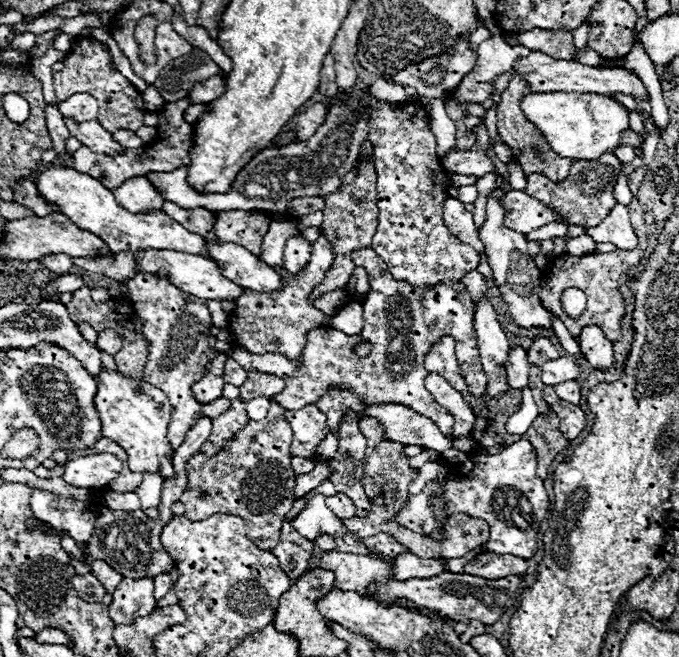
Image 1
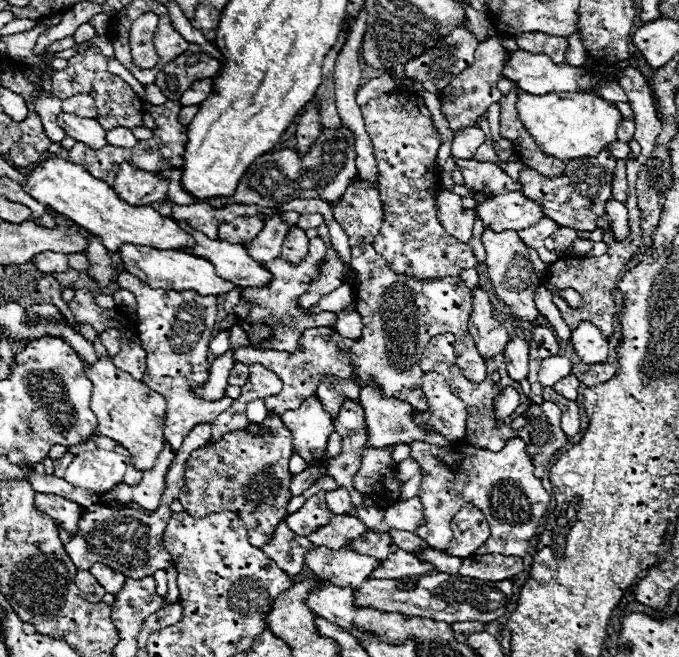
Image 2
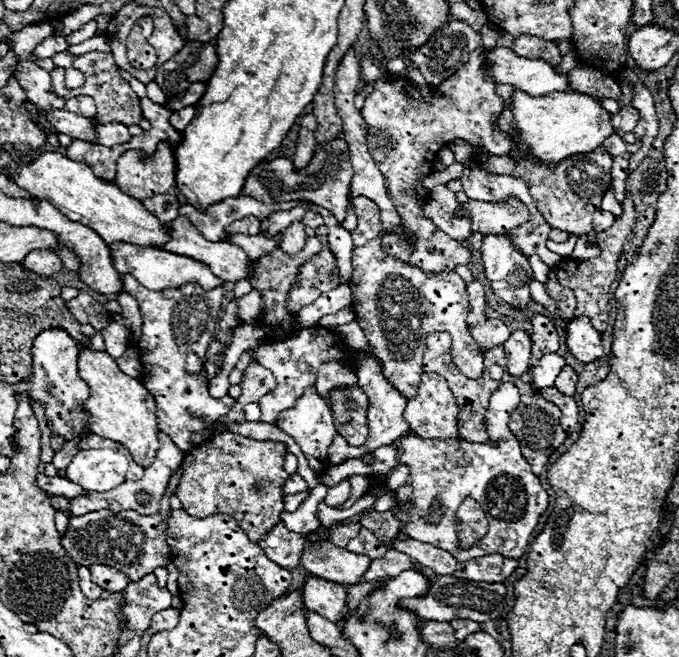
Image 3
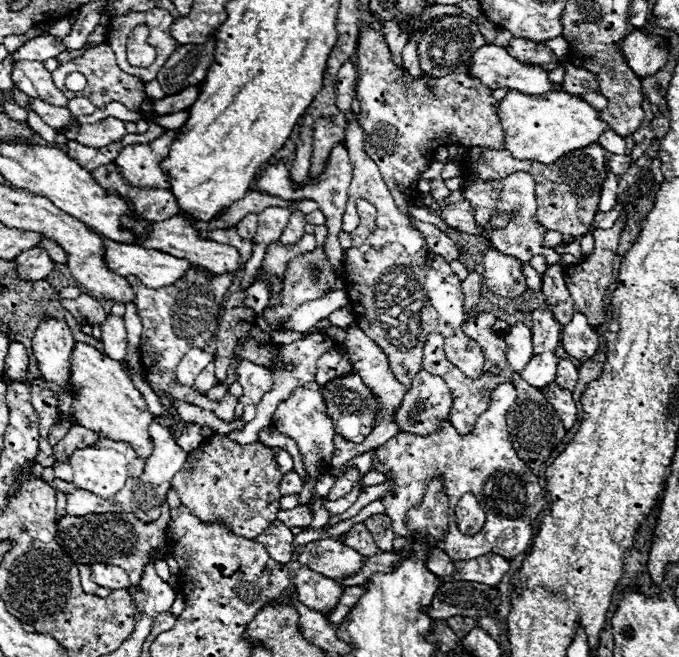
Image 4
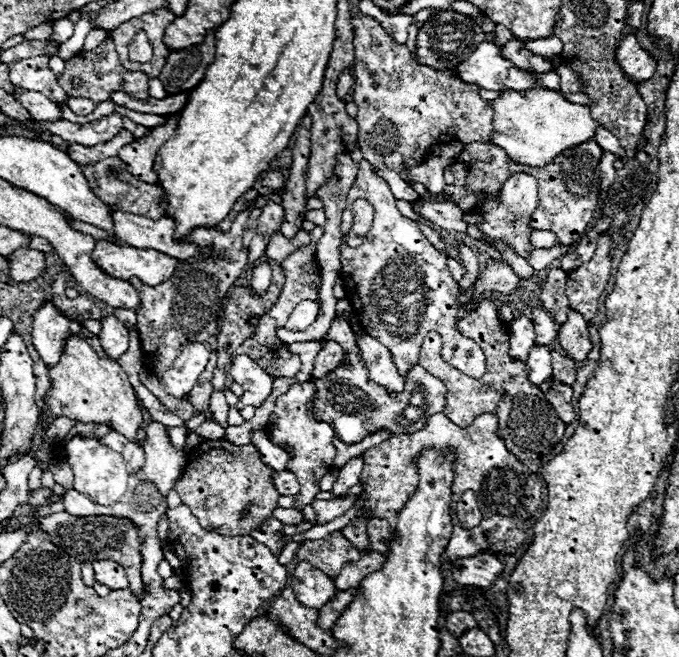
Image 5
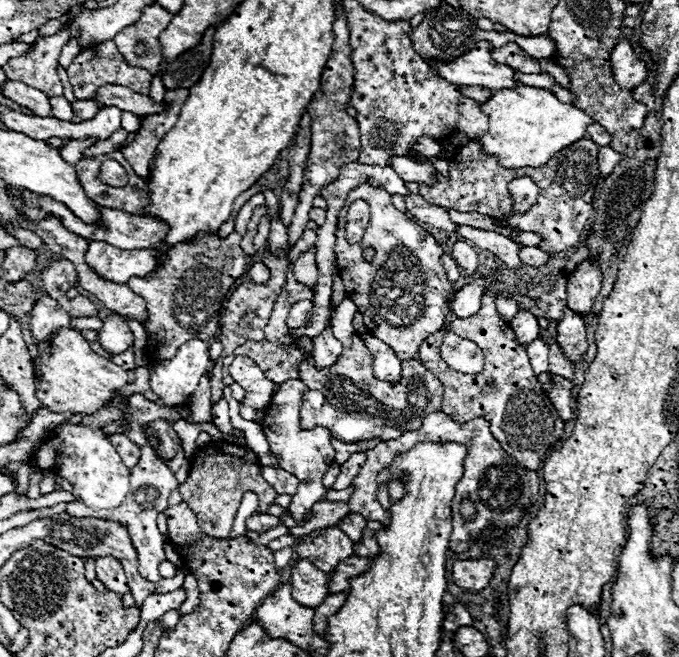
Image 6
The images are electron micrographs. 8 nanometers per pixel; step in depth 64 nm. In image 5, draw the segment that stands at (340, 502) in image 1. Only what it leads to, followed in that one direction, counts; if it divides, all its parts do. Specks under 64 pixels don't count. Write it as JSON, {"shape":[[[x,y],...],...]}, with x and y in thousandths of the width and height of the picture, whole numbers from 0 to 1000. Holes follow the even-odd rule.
{"shape":[[[524,694],[524,697],[513,700],[513,706],[507,706],[507,709],[498,715],[498,731],[492,734],[489,752],[492,752],[492,755],[504,755],[504,752],[510,752],[521,737],[527,737],[527,734],[530,734],[530,721],[533,721],[533,709],[536,709],[533,694]]]}

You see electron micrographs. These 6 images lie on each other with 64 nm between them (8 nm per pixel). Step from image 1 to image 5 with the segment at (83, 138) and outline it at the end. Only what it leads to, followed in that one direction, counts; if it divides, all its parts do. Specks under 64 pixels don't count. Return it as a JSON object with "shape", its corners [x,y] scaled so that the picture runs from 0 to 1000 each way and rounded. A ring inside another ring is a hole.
{"shape":[[[27,137],[27,146],[21,146],[50,183],[91,183],[91,170],[82,158],[77,158],[68,146],[59,140],[41,140],[41,137]]]}

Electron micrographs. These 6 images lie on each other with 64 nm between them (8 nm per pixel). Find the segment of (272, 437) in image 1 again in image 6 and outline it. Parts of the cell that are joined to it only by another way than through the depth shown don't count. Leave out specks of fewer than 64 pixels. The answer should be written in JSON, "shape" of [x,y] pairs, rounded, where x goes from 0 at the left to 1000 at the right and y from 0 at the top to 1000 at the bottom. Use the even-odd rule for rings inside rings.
{"shape":[[[333,670],[306,673],[283,691],[277,728],[274,728],[274,734],[262,737],[262,749],[268,752],[268,761],[289,782],[289,791],[292,791],[297,810],[312,819],[336,819],[339,816],[359,749],[374,749],[380,755],[383,767],[380,767],[377,779],[383,779],[383,782],[392,782],[409,755],[406,746],[383,725],[383,703],[380,703],[377,691],[371,688],[371,682],[348,679]]]}

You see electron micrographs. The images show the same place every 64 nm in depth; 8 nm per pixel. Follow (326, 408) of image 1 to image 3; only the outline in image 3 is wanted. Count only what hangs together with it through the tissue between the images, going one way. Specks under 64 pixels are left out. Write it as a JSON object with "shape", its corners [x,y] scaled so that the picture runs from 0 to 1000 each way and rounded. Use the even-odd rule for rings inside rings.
{"shape":[[[486,551],[471,560],[468,578],[465,578],[465,594],[480,609],[492,591],[513,591],[513,584],[524,584],[524,581],[527,581],[527,575],[518,563],[510,563],[501,551]]]}

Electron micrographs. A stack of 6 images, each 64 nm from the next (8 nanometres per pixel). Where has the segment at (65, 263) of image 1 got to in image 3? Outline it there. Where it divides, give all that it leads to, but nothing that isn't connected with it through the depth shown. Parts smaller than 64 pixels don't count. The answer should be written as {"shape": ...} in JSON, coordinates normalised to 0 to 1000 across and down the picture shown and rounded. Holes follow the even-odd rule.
{"shape":[[[53,381],[53,384],[44,384],[38,390],[38,396],[32,399],[32,405],[41,408],[41,411],[50,411],[59,420],[74,420],[74,417],[88,414],[94,408],[88,390],[82,384],[77,384],[77,381]]]}

